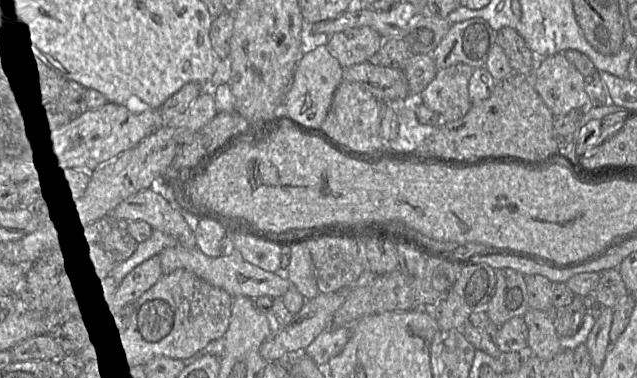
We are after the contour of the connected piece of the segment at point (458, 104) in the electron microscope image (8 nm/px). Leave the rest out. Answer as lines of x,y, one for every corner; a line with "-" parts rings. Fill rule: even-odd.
462,63
438,70
434,79
421,92
418,102
438,113
441,116
441,124
443,122
456,121
464,117
471,108
468,89
473,71
474,68
472,66

